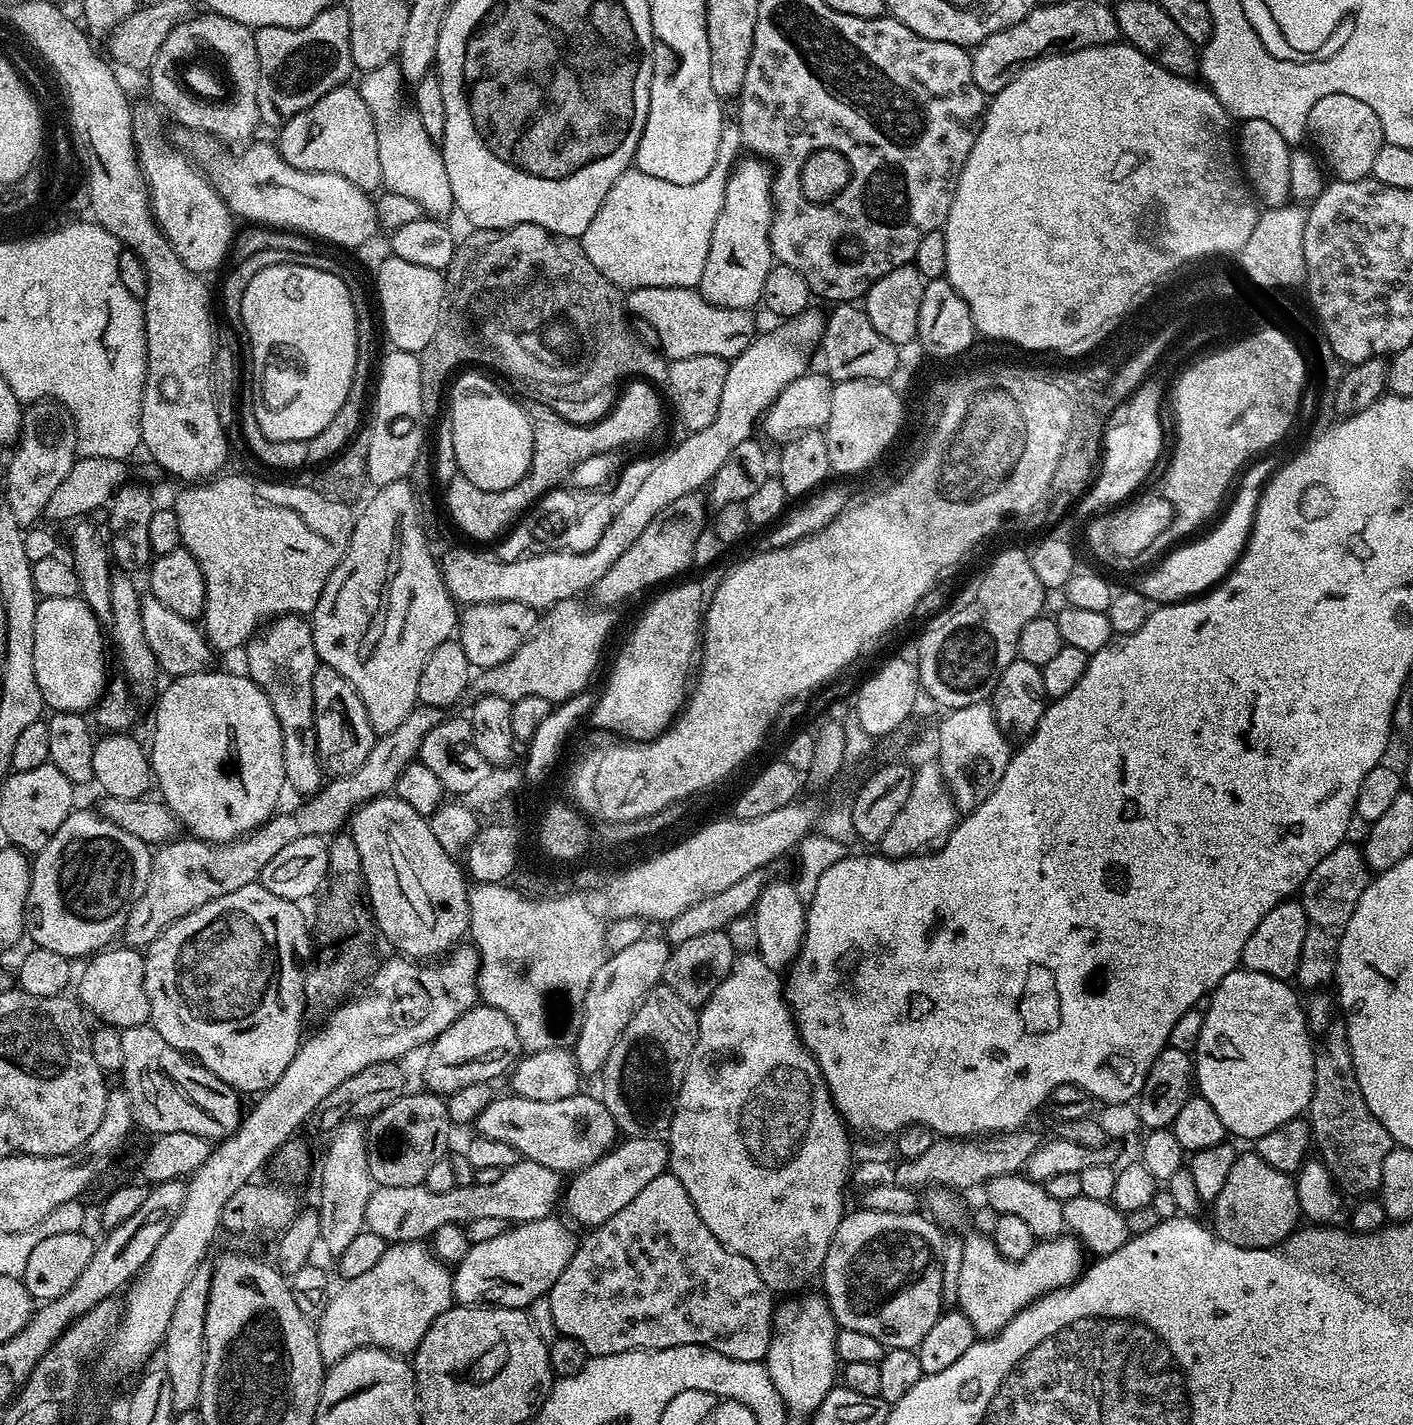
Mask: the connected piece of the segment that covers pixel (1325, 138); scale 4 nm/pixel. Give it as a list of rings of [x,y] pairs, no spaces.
[[[1326,94],[1326,98],[1318,98],[1308,115],[1307,135],[1310,140],[1312,136],[1316,143],[1315,151],[1322,157],[1330,172],[1332,167],[1336,180],[1369,179],[1374,158],[1378,158],[1378,150],[1382,150],[1386,142],[1378,114],[1374,114],[1374,110],[1366,106],[1366,102],[1350,98],[1350,94]]]

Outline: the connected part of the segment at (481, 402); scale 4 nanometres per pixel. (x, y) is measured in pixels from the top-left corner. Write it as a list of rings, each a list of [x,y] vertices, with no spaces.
[[[461,371],[450,384],[450,419],[459,475],[470,478],[482,490],[506,490],[521,480],[530,466],[532,421],[519,403],[516,405],[502,389],[496,388],[494,381],[476,372],[479,371]]]

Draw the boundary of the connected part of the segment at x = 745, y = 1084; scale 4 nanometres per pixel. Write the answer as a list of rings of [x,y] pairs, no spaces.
[[[741,951],[732,963],[728,977],[699,1009],[698,1034],[680,1089],[676,1092],[672,1125],[668,1127],[666,1143],[668,1168],[678,1178],[678,1182],[686,1186],[686,1194],[690,1194],[690,1202],[694,1202],[694,1210],[698,1210],[698,1218],[702,1218],[710,1234],[714,1234],[714,1238],[718,1238],[718,1242],[726,1245],[731,1252],[737,1252],[742,1258],[754,1262],[762,1280],[774,1294],[794,1294],[805,1289],[802,1287],[823,1269],[826,1250],[830,1250],[834,1230],[838,1230],[840,1219],[846,1215],[844,1187],[849,1187],[854,1159],[852,1160],[852,1144],[848,1141],[850,1130],[832,1102],[832,1095],[822,1078],[820,1067],[796,1033],[796,1022],[792,1019],[788,1001],[784,999],[781,977],[776,976],[779,976],[777,969],[766,966],[766,962],[762,962],[755,951]]]

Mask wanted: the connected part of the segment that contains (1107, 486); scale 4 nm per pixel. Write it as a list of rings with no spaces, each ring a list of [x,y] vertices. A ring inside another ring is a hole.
[[[1154,378],[1146,379],[1115,411],[1107,423],[1097,476],[1081,497],[1084,506],[1077,512],[1081,519],[1091,519],[1127,501],[1147,478],[1162,450],[1160,408],[1164,390]]]

